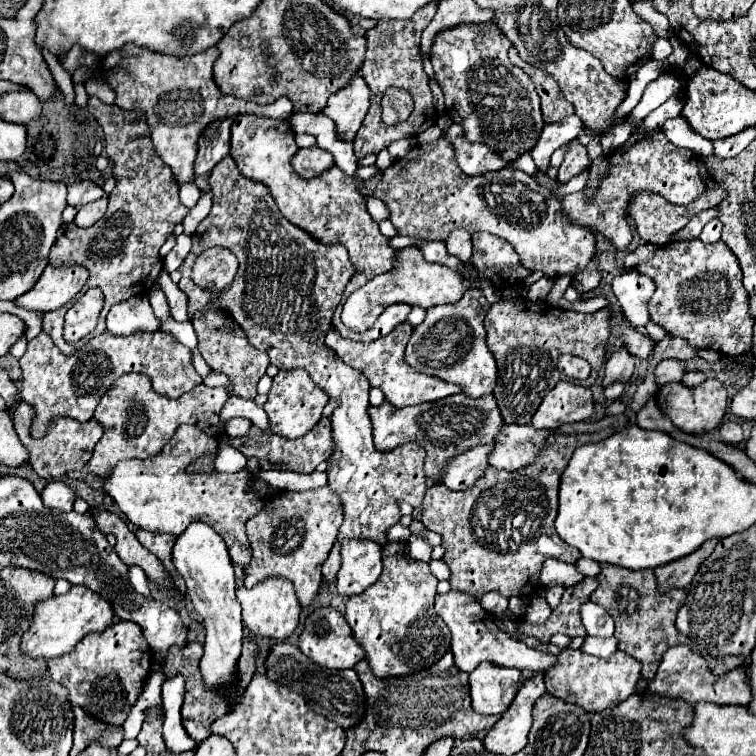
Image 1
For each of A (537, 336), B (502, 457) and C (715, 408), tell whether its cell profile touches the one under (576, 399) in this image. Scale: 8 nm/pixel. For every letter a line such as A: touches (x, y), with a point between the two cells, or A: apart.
A: touches (543, 398)
B: touches (541, 428)
C: apart

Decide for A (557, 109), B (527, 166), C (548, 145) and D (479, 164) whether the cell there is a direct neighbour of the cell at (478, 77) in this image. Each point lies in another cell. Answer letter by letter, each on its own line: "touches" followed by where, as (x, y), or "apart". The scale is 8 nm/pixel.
A: touches (531, 81)
B: touches (519, 156)
C: touches (538, 139)
D: touches (479, 143)

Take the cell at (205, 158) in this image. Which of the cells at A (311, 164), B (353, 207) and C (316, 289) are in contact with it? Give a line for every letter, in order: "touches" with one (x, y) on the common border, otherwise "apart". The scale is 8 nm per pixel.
A: apart
B: touches (230, 136)
C: touches (217, 162)

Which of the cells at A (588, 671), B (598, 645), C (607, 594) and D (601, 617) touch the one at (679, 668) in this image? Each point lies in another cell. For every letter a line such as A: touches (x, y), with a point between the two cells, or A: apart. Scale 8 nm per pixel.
A: touches (636, 684)
B: apart
C: touches (661, 660)
D: apart

